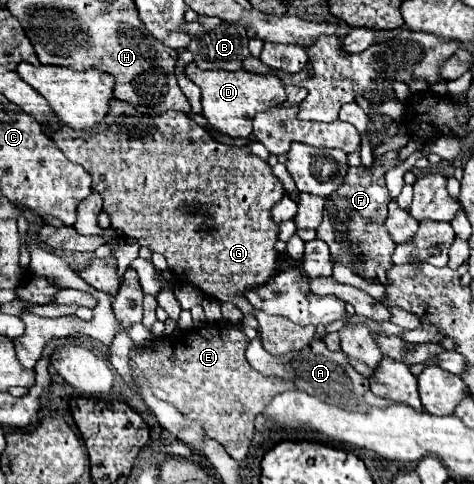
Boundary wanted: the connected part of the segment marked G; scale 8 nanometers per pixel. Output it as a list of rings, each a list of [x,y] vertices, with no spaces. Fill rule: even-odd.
[[[117,98],[111,100],[107,116],[101,120],[101,124],[99,124],[95,130],[73,130],[71,126],[65,126],[63,122],[55,122],[55,130],[51,130],[51,140],[55,142],[55,146],[57,146],[59,150],[65,152],[65,156],[67,156],[69,160],[73,160],[73,162],[85,166],[85,170],[93,176],[93,186],[91,186],[91,188],[93,188],[93,192],[99,192],[99,194],[101,194],[101,198],[103,198],[103,210],[105,210],[105,212],[109,214],[109,218],[111,218],[111,228],[115,228],[117,232],[121,232],[125,238],[135,238],[141,246],[149,248],[151,252],[163,254],[163,256],[167,258],[167,264],[169,264],[169,270],[171,270],[175,282],[185,282],[185,280],[187,280],[191,286],[199,288],[205,296],[215,298],[215,300],[219,300],[219,302],[233,302],[243,314],[255,316],[255,318],[259,320],[259,330],[261,330],[263,348],[265,348],[269,354],[273,354],[273,356],[283,356],[283,354],[301,350],[303,346],[307,346],[307,344],[315,338],[315,326],[297,326],[297,324],[293,324],[293,322],[291,322],[289,318],[285,318],[285,316],[265,314],[265,312],[261,312],[261,310],[255,310],[255,308],[249,304],[249,300],[245,298],[245,292],[247,292],[247,290],[251,290],[251,288],[255,288],[255,286],[263,286],[267,280],[271,280],[271,278],[277,276],[277,272],[279,272],[279,270],[277,270],[277,262],[279,262],[277,258],[279,258],[279,254],[277,254],[277,250],[275,250],[275,242],[279,240],[279,238],[277,238],[277,236],[279,236],[279,224],[273,220],[271,208],[285,196],[285,188],[283,188],[281,180],[273,174],[271,166],[269,166],[263,158],[251,154],[251,150],[247,150],[247,148],[243,148],[243,146],[237,148],[237,146],[225,146],[225,144],[215,142],[215,140],[207,134],[207,130],[203,130],[201,126],[197,126],[197,124],[195,124],[191,118],[187,118],[183,112],[173,112],[173,110],[169,110],[169,112],[155,112],[155,110],[151,110],[151,108],[141,108],[141,106],[133,106],[133,104],[129,104],[129,102],[121,102],[121,100],[117,100]],[[111,110],[133,110],[133,114],[113,114]]]

